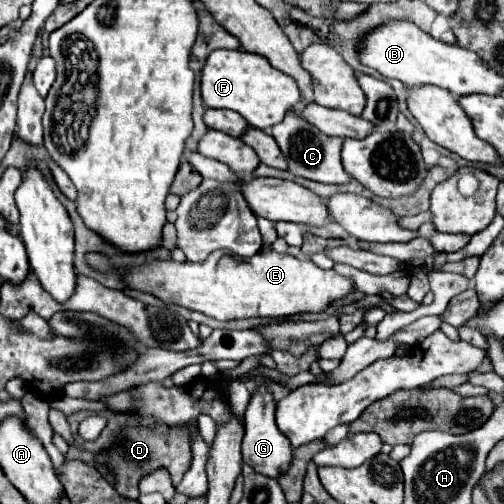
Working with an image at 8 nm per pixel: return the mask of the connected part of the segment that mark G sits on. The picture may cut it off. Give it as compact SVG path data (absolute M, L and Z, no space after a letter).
M259 388L255 392L255 396L251 398L247 412L245 412L245 436L243 436L243 462L249 464L255 472L263 474L263 476L271 476L271 478L279 478L285 474L287 466L291 464L293 458L293 448L291 442L287 442L287 438L277 430L275 424L275 402L273 396L269 394L267 388Z

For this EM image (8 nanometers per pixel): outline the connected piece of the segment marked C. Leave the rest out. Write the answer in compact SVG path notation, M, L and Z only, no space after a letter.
M293 110L283 118L283 122L273 126L271 134L277 140L283 156L287 158L287 164L289 164L287 170L291 174L307 178L307 180L315 180L315 182L325 182L325 184L347 184L347 182L351 182L351 176L343 170L343 164L341 164L343 138L323 134L315 126L301 120Z

